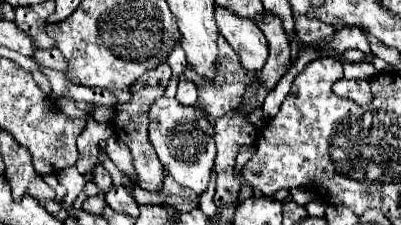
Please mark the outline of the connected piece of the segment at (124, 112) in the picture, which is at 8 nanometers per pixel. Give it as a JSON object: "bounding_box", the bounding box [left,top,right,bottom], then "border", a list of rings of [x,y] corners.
{"bounding_box":[114,62,172,192],"border":[[[164,62],[158,68],[152,68],[148,72],[144,72],[132,86],[130,86],[130,102],[128,104],[118,104],[114,106],[114,132],[116,136],[130,148],[132,154],[132,162],[134,162],[134,170],[138,174],[138,186],[148,190],[148,192],[158,192],[162,190],[162,178],[164,178],[164,168],[154,152],[154,146],[148,140],[148,112],[150,106],[154,104],[154,100],[158,100],[158,96],[164,94],[168,82],[172,78],[172,70],[170,66]]]}

